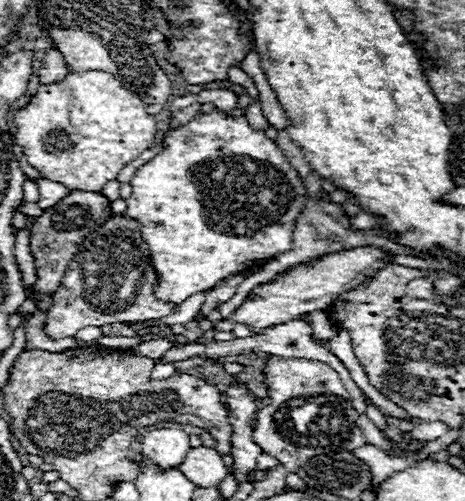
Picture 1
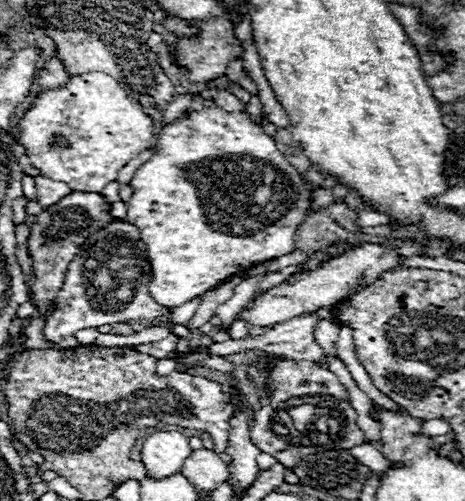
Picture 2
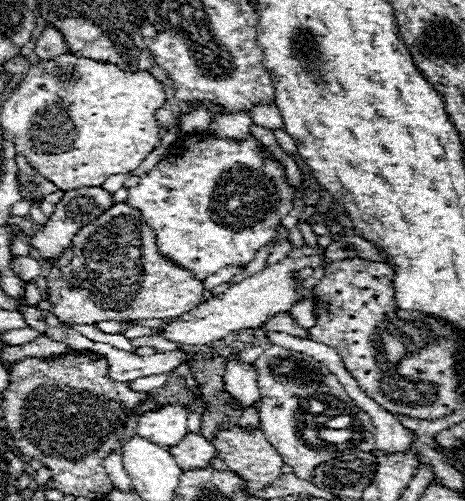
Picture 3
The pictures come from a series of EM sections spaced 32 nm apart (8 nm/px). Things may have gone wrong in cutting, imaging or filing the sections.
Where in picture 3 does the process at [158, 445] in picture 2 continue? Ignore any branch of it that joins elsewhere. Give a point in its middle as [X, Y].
[167, 427]

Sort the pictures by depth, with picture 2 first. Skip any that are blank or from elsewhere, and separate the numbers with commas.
2, 1, 3

